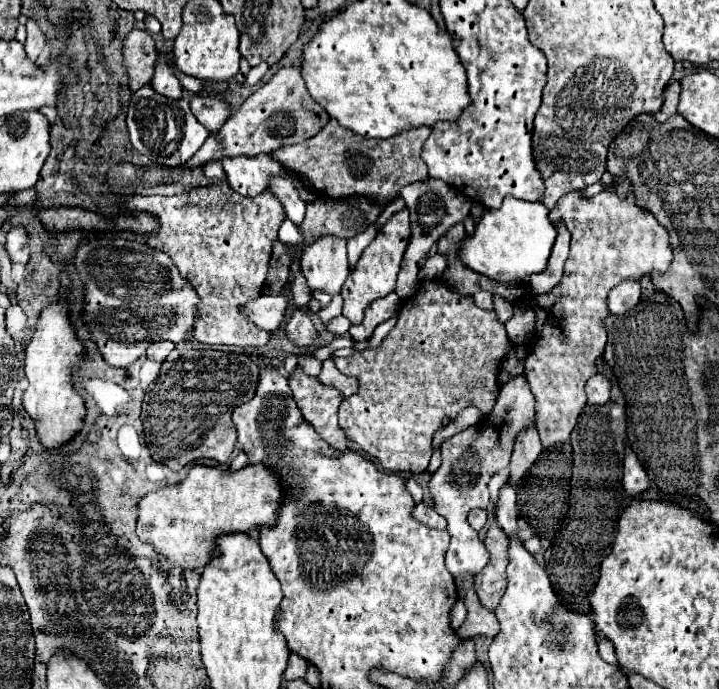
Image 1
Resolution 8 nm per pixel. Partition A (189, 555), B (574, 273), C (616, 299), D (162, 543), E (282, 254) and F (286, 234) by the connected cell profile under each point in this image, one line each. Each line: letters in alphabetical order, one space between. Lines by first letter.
A D
B
C
E
F

